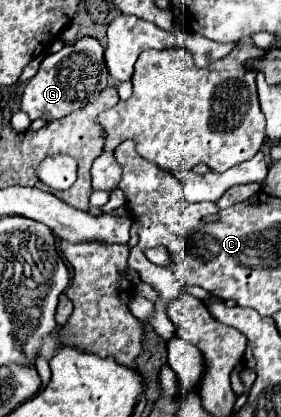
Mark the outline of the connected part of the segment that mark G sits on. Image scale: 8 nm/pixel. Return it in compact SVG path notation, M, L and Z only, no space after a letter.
M81 37L75 43L67 43L61 51L47 55L37 75L27 83L21 95L21 111L29 115L31 121L55 121L61 119L87 103L95 101L105 87L109 87L109 71L105 67L105 49L93 37Z

